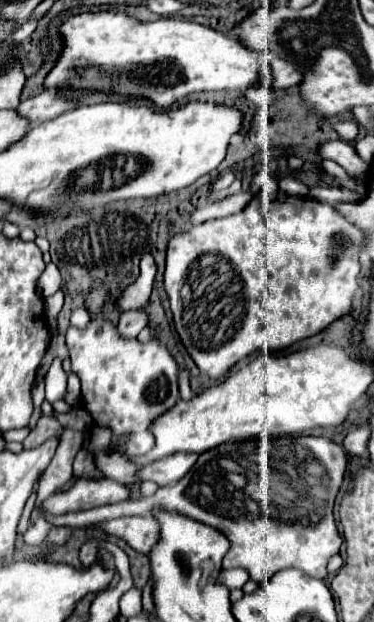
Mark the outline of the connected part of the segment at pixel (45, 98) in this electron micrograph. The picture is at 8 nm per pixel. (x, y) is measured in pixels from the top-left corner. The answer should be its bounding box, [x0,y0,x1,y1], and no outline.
[17,91,77,123]

